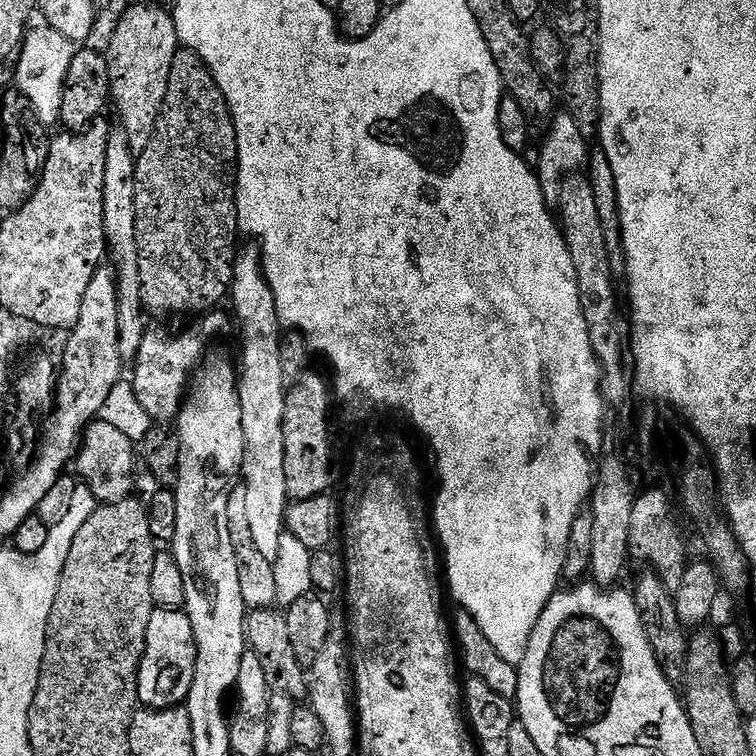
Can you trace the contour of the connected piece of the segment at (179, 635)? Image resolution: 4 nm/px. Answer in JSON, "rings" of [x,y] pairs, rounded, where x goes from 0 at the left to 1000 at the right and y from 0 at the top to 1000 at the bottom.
{"rings":[[[206,804],[198,812],[198,828],[193,828],[193,860],[183,886],[183,927],[190,937],[235,937],[247,927],[257,907],[259,890],[259,845],[257,828],[247,808]]]}

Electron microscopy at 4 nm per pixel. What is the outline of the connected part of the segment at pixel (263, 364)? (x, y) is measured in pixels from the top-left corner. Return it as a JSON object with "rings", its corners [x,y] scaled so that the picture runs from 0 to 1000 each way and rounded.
{"rings":[[[332,327],[324,333],[321,329],[313,337],[304,388],[306,411],[310,414],[311,427],[312,423],[317,427],[315,512],[323,575],[320,643],[325,648],[325,692],[331,696],[331,712],[336,712],[341,733],[360,742],[368,738],[368,722],[378,701],[376,681],[381,679],[384,665],[378,648],[378,601],[373,579],[378,522],[370,467],[373,430],[362,389],[349,366],[343,327]]]}

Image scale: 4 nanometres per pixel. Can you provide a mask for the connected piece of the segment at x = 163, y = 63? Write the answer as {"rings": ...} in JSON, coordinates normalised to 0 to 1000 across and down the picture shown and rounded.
{"rings":[[[180,5],[159,21],[148,49],[143,53],[140,73],[146,93],[147,142],[153,142],[156,168],[167,172],[176,202],[184,204],[198,193],[214,140],[220,135],[220,119],[225,114],[225,87],[230,87],[230,71],[239,67],[233,30],[226,15],[206,5]]]}

